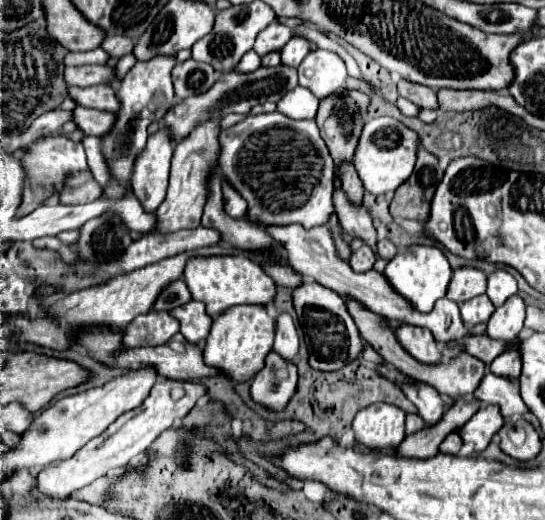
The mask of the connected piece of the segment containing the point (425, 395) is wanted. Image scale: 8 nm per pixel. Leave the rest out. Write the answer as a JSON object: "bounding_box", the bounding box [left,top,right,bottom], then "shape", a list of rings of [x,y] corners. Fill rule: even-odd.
{"bounding_box":[400,380,444,424],"shape":[[[412,380],[412,382],[400,382],[400,388],[404,390],[404,394],[410,398],[410,402],[416,404],[418,408],[418,414],[426,420],[426,424],[436,424],[442,414],[444,414],[444,400],[440,398],[438,390],[432,388],[430,384],[426,382],[418,382],[418,380]]]}

